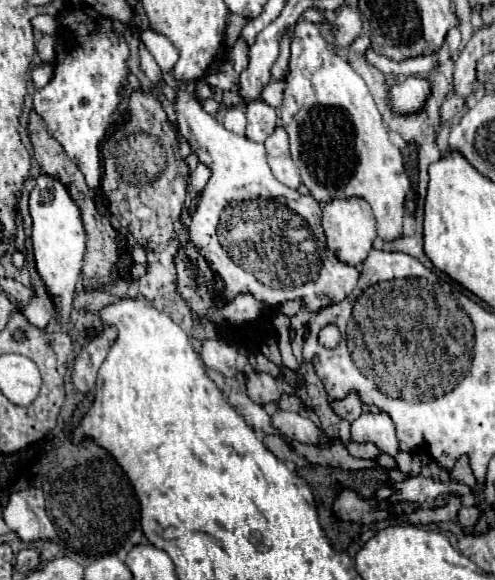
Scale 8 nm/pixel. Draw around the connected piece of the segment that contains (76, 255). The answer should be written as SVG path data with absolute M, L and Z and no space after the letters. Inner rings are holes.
M38 175L36 185L30 191L30 215L34 221L32 243L34 243L34 259L36 269L42 275L48 291L56 297L60 321L68 323L72 297L76 289L76 281L82 271L84 251L86 251L86 231L82 223L80 207L68 193L68 187L60 183L60 179L52 175Z

